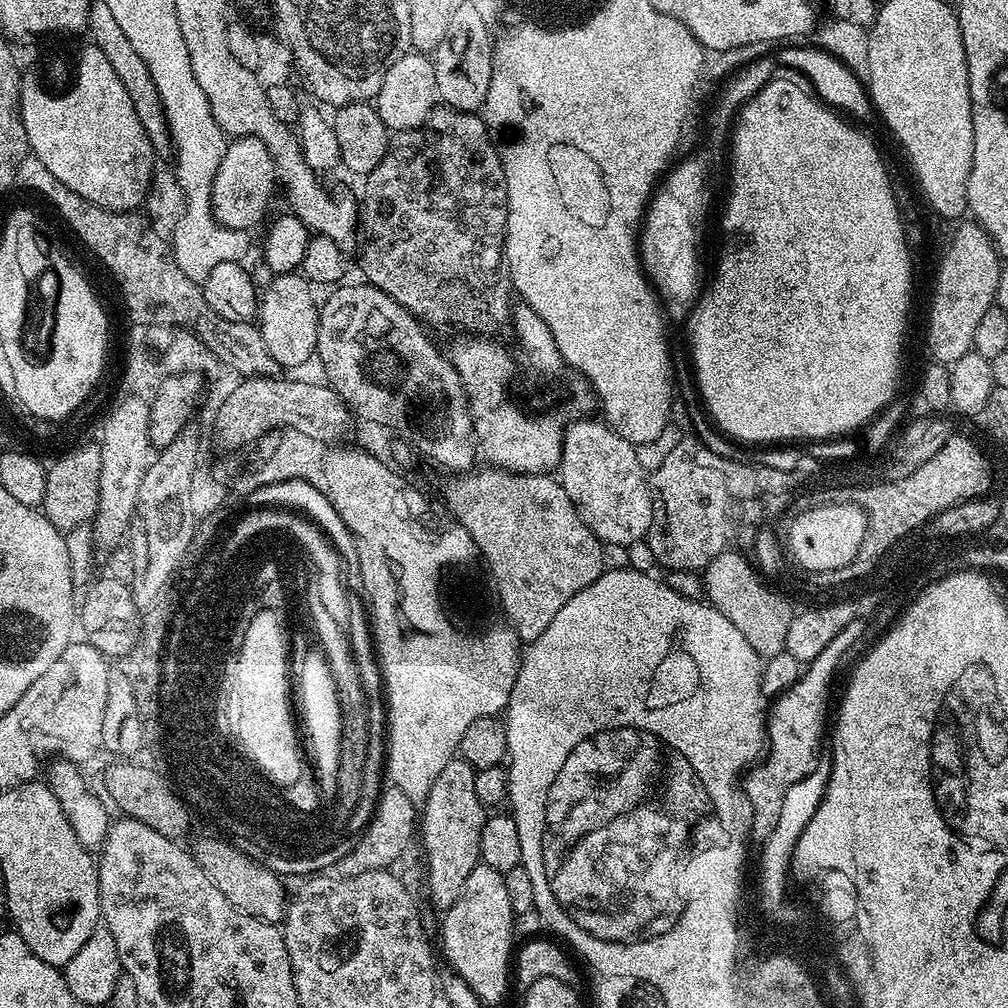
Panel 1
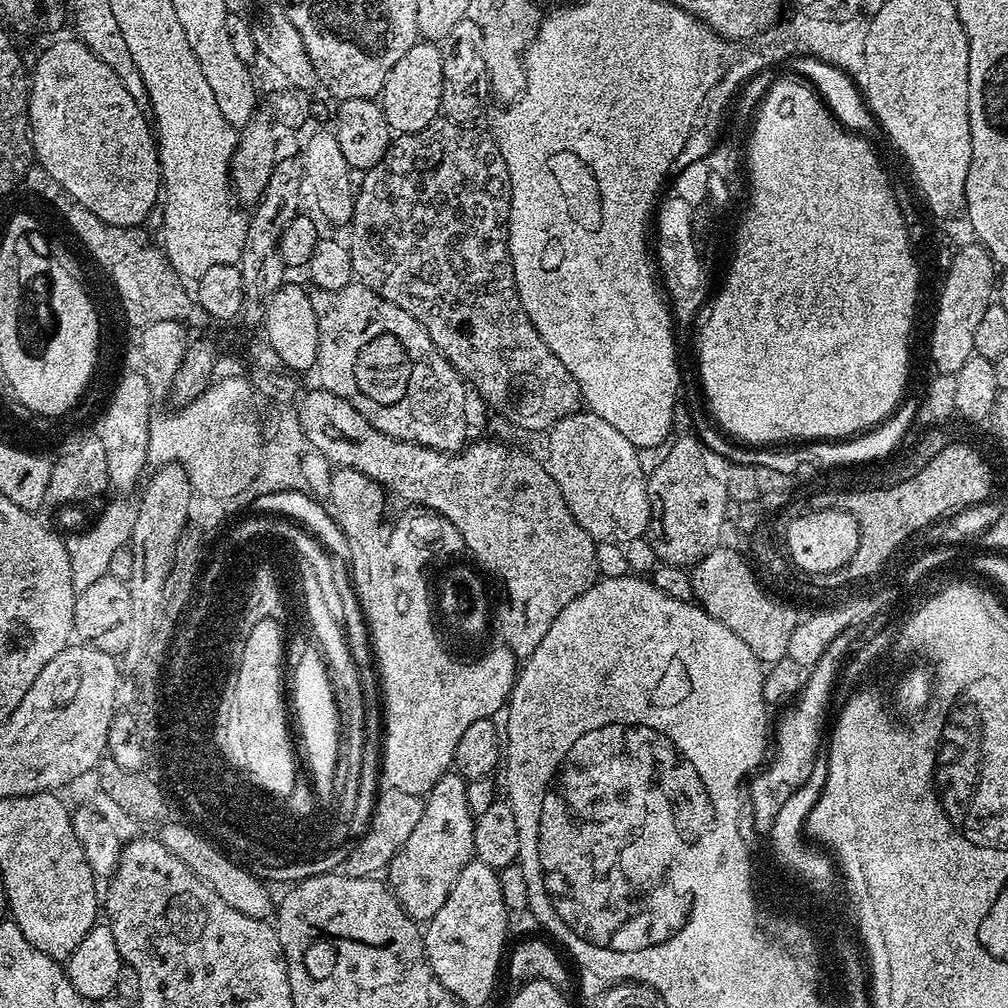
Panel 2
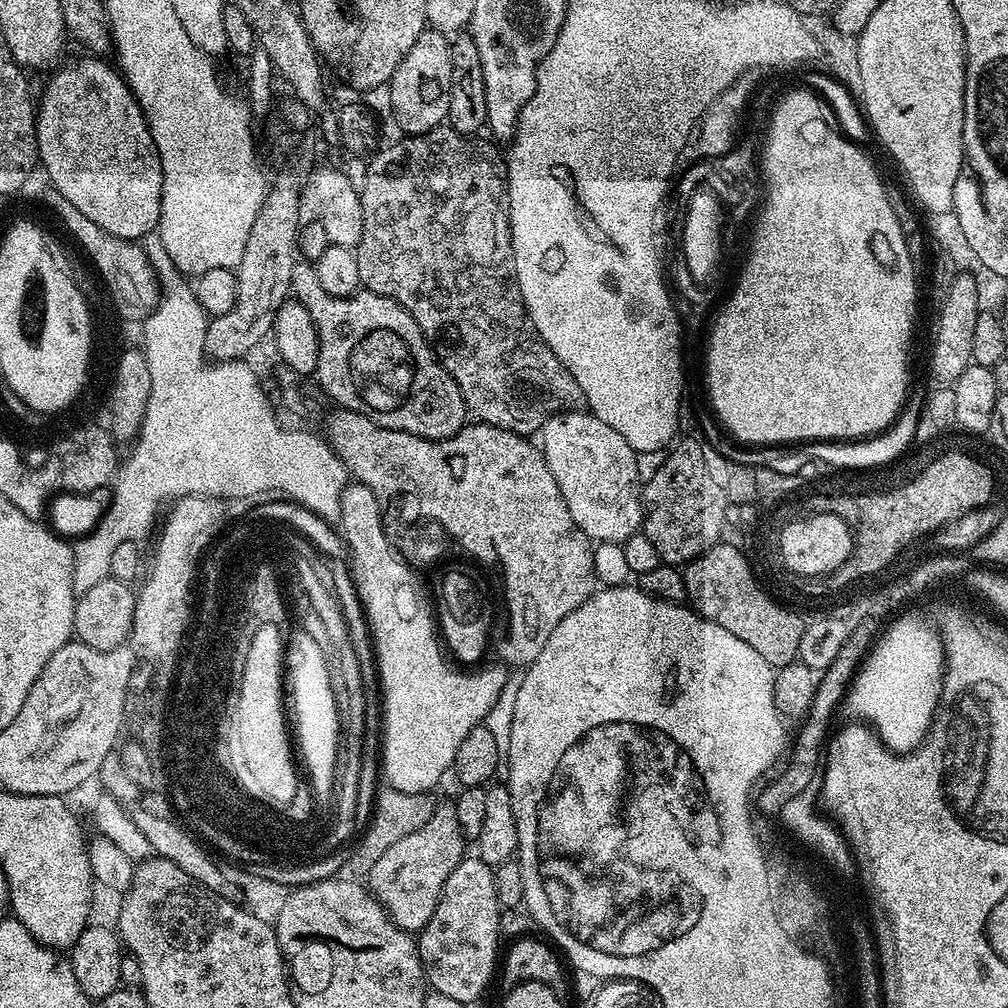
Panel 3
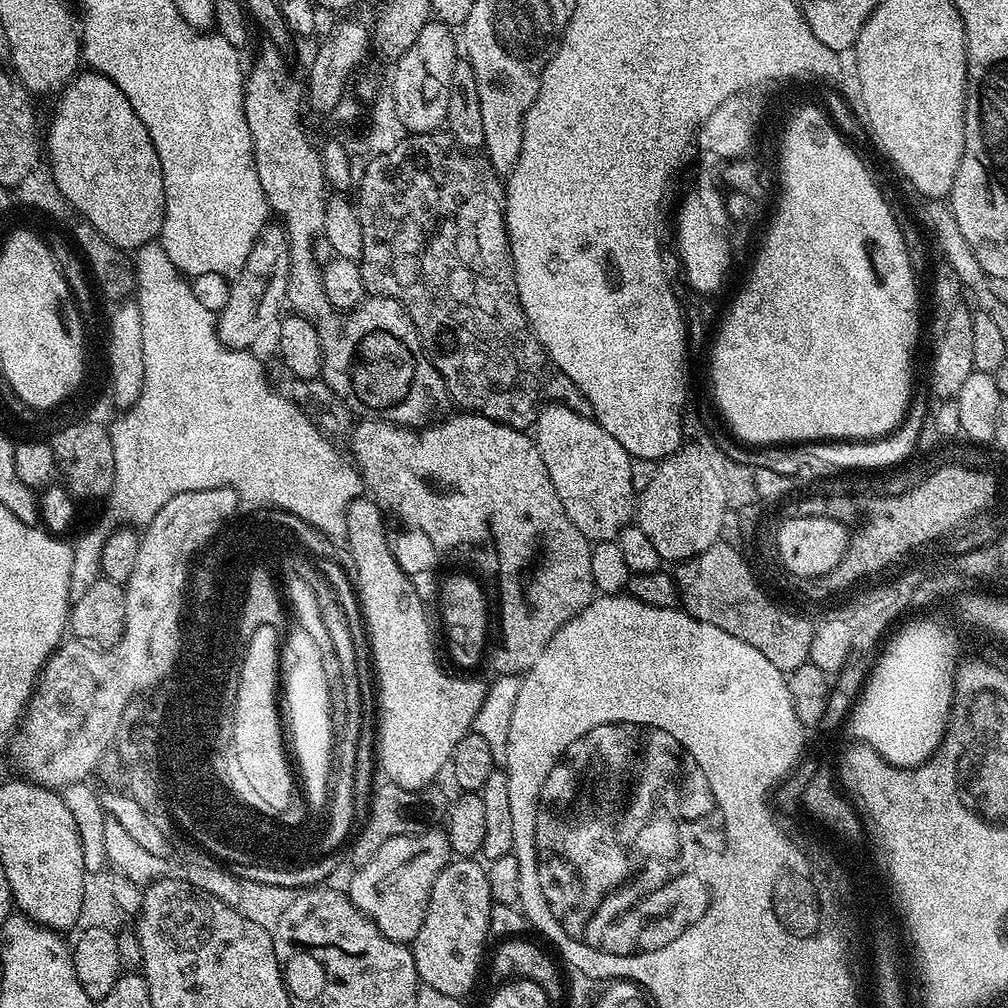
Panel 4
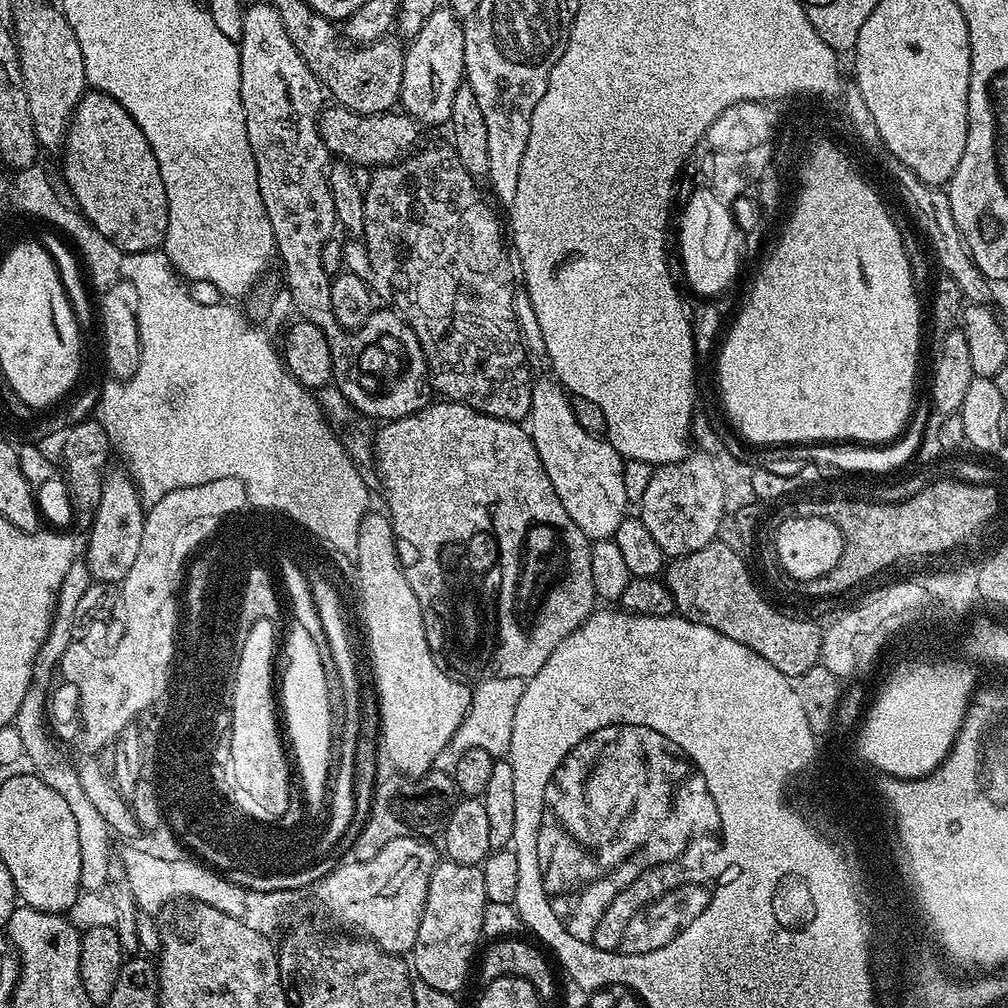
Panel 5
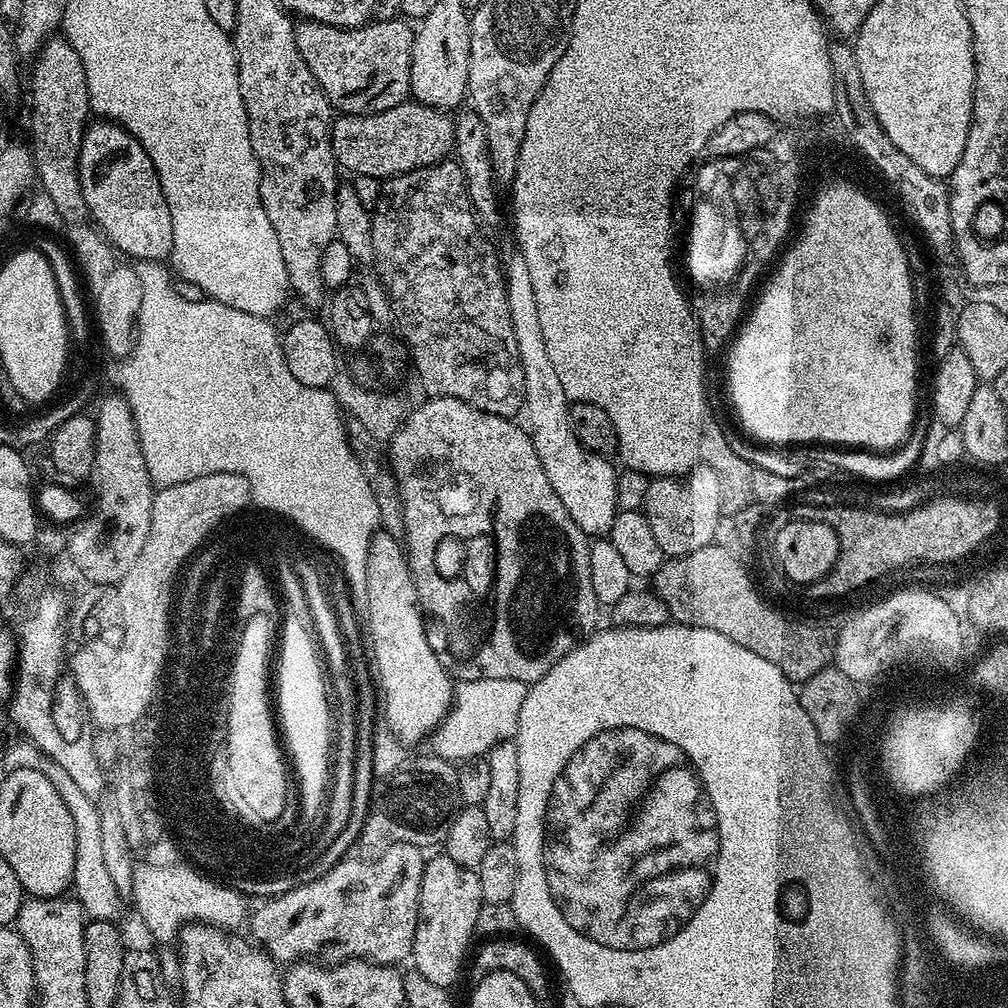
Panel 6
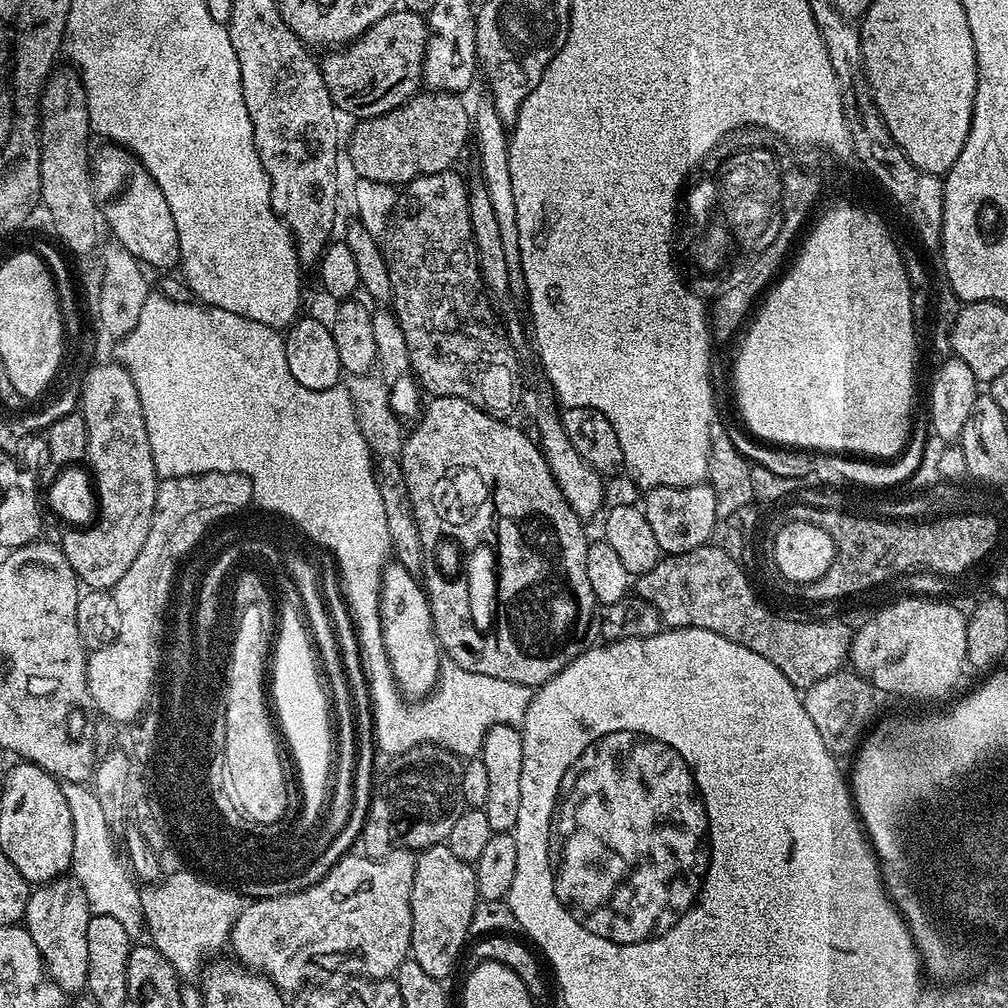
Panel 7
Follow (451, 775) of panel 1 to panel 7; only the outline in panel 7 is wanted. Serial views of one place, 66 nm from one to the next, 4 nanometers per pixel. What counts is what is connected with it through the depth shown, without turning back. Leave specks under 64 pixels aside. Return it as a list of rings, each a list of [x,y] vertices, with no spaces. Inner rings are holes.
[[[401,850],[399,852],[391,852],[389,856],[382,857],[381,860],[372,860],[369,856],[359,854],[349,854],[343,856],[334,866],[334,870],[330,870],[330,874],[326,874],[326,878],[322,878],[322,882],[312,884],[305,892],[293,892],[293,898],[284,900],[270,900],[269,904],[258,904],[254,908],[243,905],[241,914],[237,921],[234,922],[232,935],[230,939],[231,955],[235,957],[239,963],[245,968],[259,972],[265,976],[275,988],[280,989],[284,994],[295,994],[301,991],[300,974],[306,970],[324,970],[326,966],[332,966],[332,958],[334,956],[320,956],[320,954],[332,954],[332,952],[344,952],[344,950],[352,950],[352,964],[344,964],[344,978],[363,978],[365,980],[386,980],[395,977],[398,966],[402,961],[409,959],[410,949],[412,946],[412,915],[410,914],[410,890],[414,886],[414,866],[416,865],[416,856],[411,851]]]

